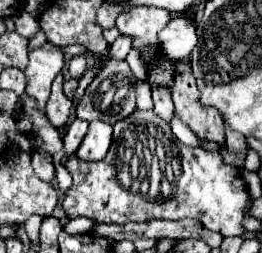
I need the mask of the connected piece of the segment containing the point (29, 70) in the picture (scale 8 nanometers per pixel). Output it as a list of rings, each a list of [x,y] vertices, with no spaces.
[[[52,43],[30,51],[30,63],[24,69],[28,77],[28,95],[30,97],[50,97],[50,85],[54,77],[64,67],[64,55]]]

